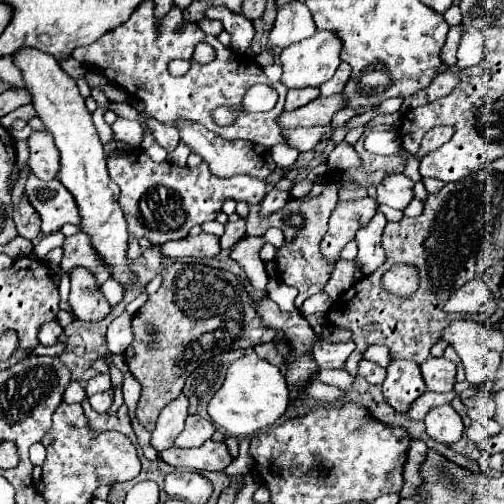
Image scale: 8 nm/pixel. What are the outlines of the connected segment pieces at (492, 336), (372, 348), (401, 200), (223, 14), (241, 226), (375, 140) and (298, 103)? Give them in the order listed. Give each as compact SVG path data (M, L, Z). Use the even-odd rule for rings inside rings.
M459 319L459 321L453 321L449 327L443 329L441 339L445 339L449 345L455 347L457 355L463 361L467 381L471 385L477 387L483 381L495 377L495 373L497 373L497 369L501 365L501 351L503 351L503 337L501 337L501 331L497 327L493 329L493 327L487 327L487 325L477 323L477 321Z
M369 345L369 347L365 349L363 357L365 357L365 359L369 359L369 361L379 363L379 365L383 365L383 367L387 367L387 365L389 365L389 361L391 361L387 351L389 351L389 349L385 349L385 347L381 347L381 345Z
M389 173L377 185L377 201L393 209L405 209L413 199L413 181L403 173Z
M224 6L207 9L205 17L219 19L219 21L225 25L225 31L231 33L231 37L233 37L233 39L231 39L231 49L233 49L235 53L243 53L243 51L251 45L251 41L253 41L253 37L255 37L255 27L253 27L253 23L251 23L247 17L237 15L237 13L229 11L229 9Z
M239 219L235 221L235 225L225 225L225 233L220 239L221 249L229 249L233 246L233 243L237 243L245 233L245 221Z
M371 131L366 137L364 145L367 145L367 150L370 152L389 155L400 149L401 142L399 140L401 140L399 135L393 131Z
M317 87L289 89L289 91L287 91L287 101L285 101L285 111L291 111L291 109L297 109L297 107L303 107L303 105L307 105L309 101L317 99L317 95L319 95L319 89L317 89Z

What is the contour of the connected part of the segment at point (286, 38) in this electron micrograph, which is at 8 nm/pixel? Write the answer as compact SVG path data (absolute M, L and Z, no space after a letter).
M293 1L291 5L285 5L281 11L277 11L275 25L267 37L267 49L283 51L291 43L311 37L315 29L317 27L315 27L311 11L301 1Z

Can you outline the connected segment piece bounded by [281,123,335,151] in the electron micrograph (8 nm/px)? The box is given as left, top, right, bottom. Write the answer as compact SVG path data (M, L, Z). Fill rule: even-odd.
M329 123L325 127L309 127L309 129L295 129L295 131L281 131L287 137L287 145L295 147L297 151L307 151L315 147L323 135L331 133L335 127Z

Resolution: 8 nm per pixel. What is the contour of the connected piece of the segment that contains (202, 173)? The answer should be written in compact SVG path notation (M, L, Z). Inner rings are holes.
M137 149L133 157L111 157L107 159L109 175L119 185L119 205L127 219L129 235L135 239L149 239L151 245L161 247L167 241L187 237L193 225L213 221L225 199L259 203L267 189L265 181L249 175L237 175L229 179L217 179L205 163L199 167L179 167L173 163L155 163L145 151Z

